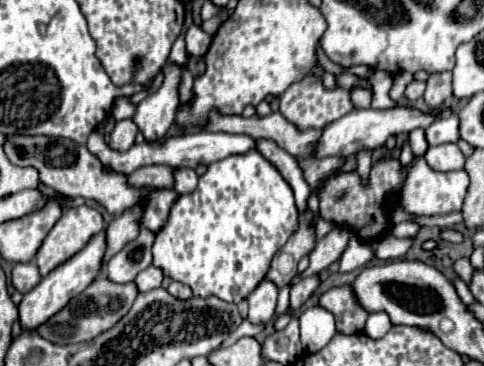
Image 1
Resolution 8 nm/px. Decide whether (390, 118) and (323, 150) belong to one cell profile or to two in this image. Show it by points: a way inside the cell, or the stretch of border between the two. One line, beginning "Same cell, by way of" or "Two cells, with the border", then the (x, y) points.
Same cell, by way of (353, 127)

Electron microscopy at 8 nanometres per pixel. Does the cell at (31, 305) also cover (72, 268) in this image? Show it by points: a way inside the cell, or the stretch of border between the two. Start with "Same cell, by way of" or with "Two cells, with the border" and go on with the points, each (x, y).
Same cell, by way of (46, 285)

